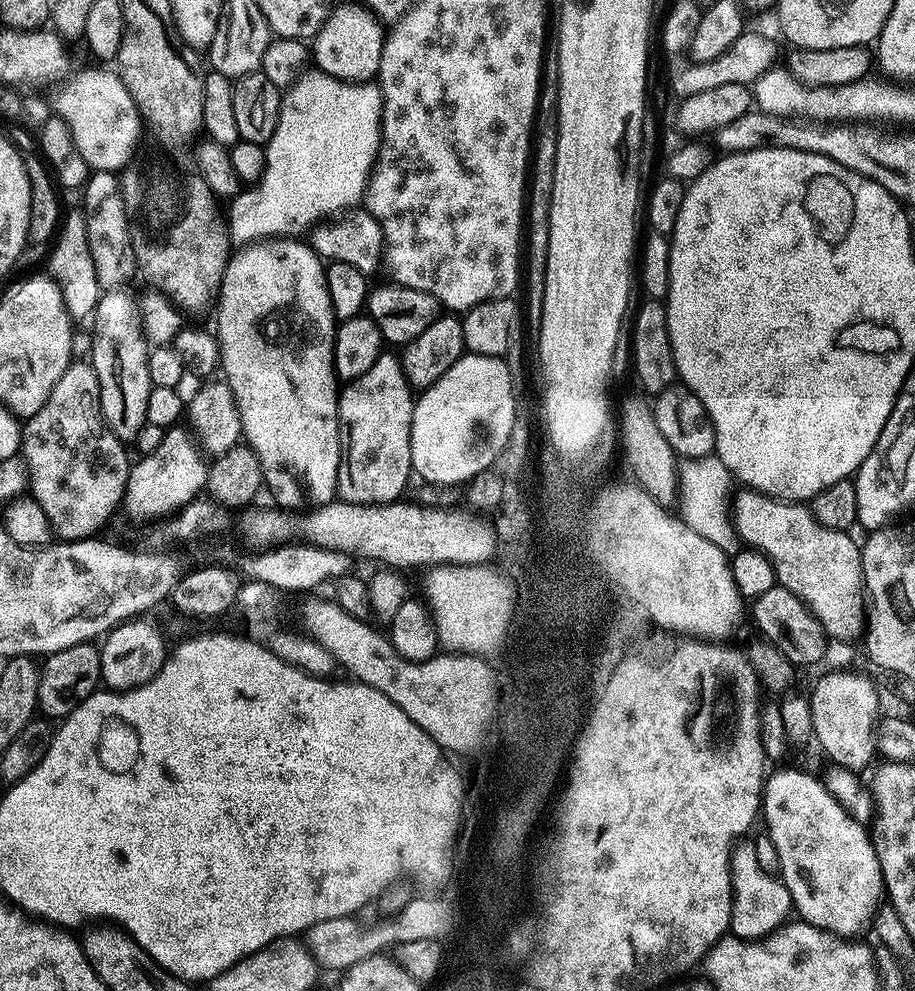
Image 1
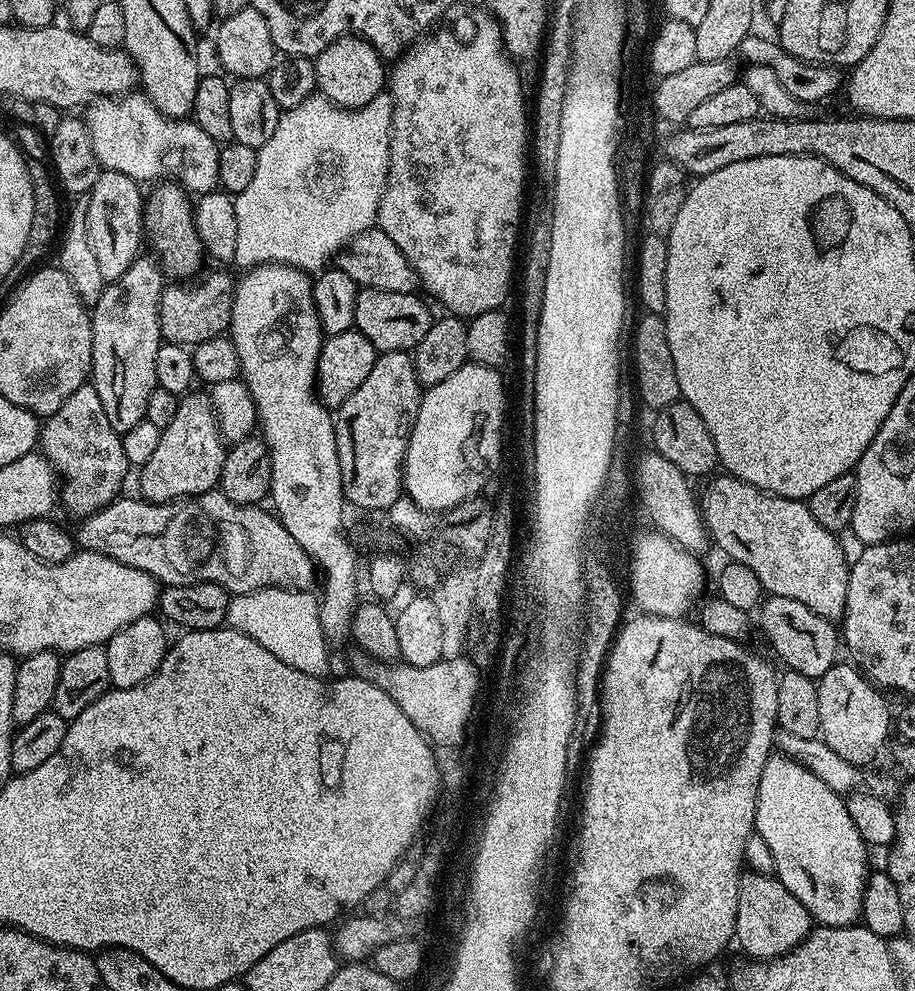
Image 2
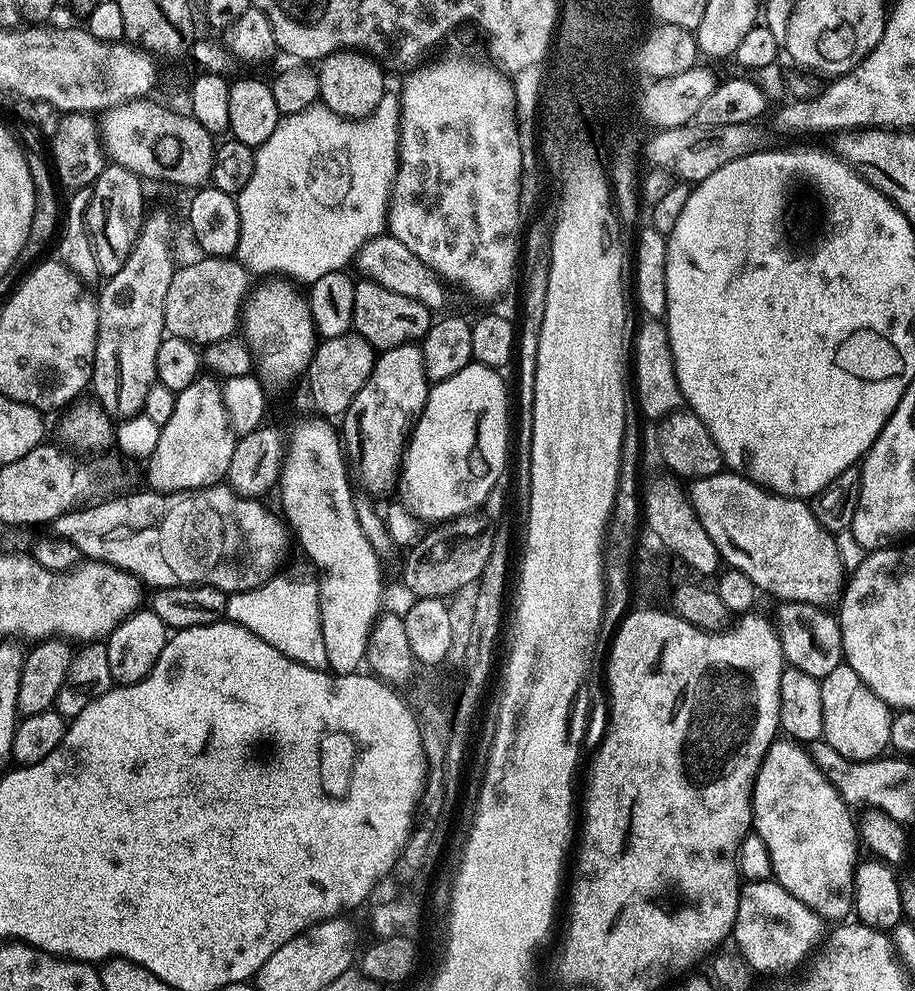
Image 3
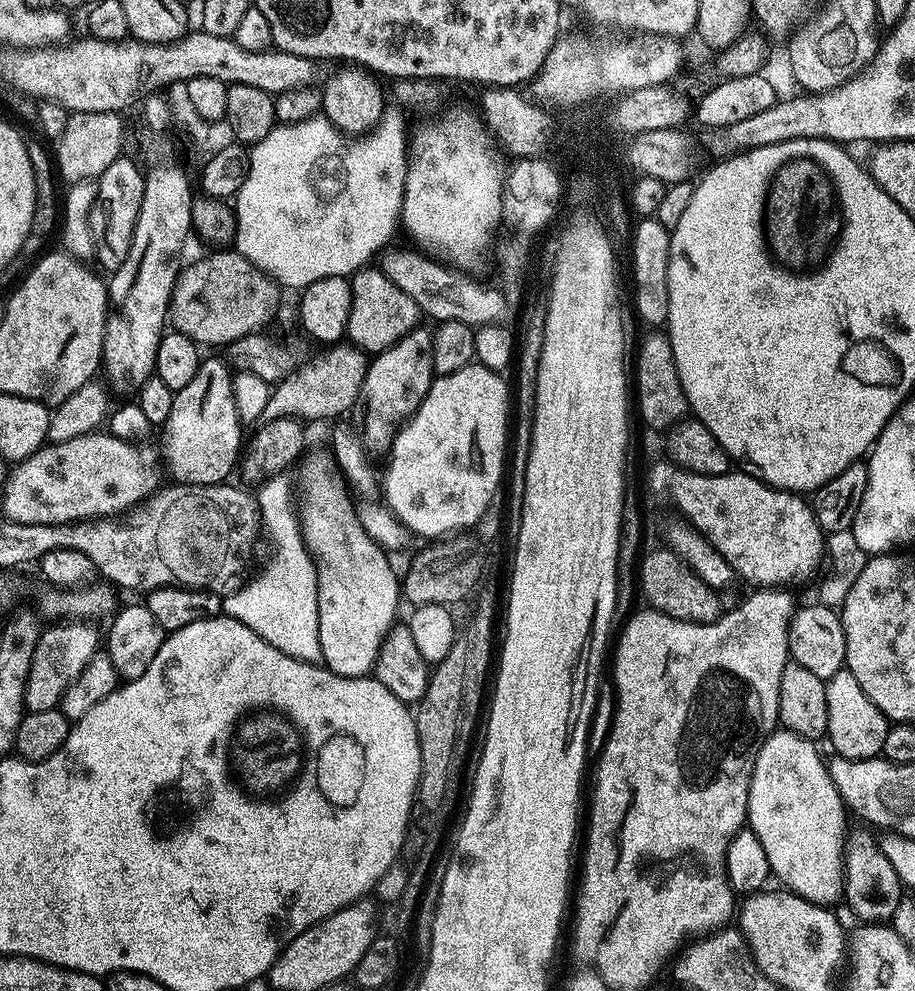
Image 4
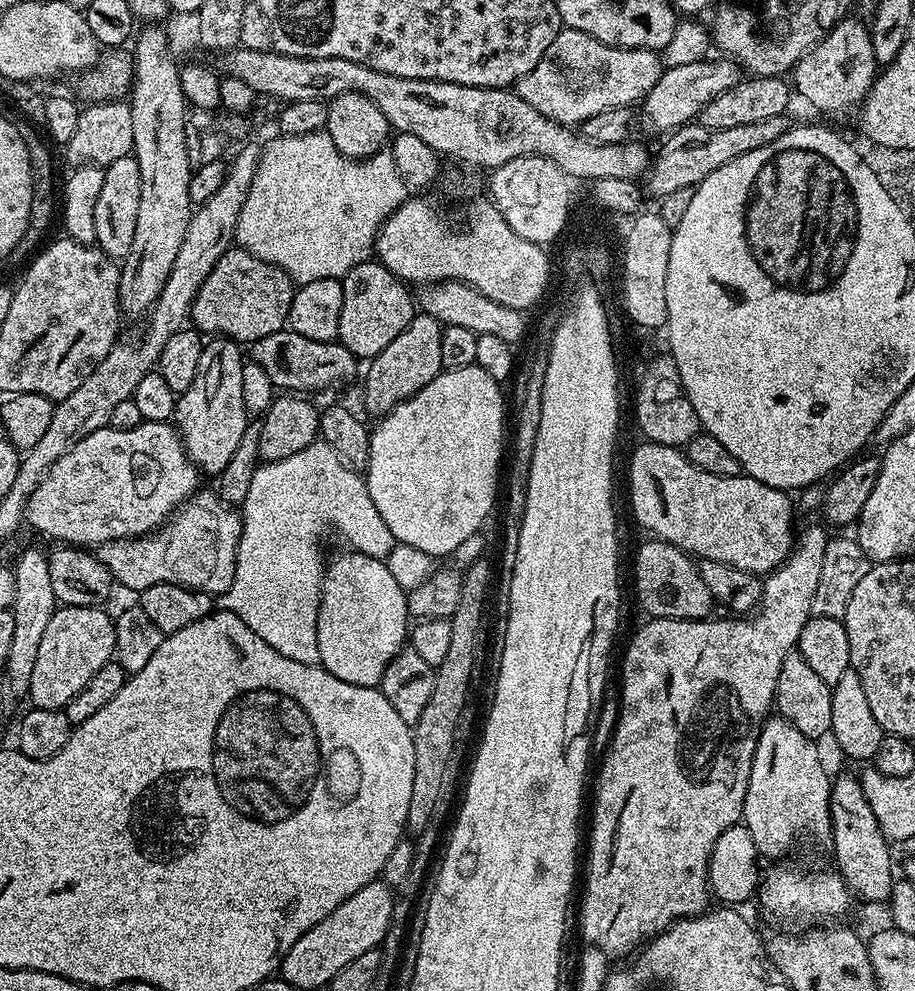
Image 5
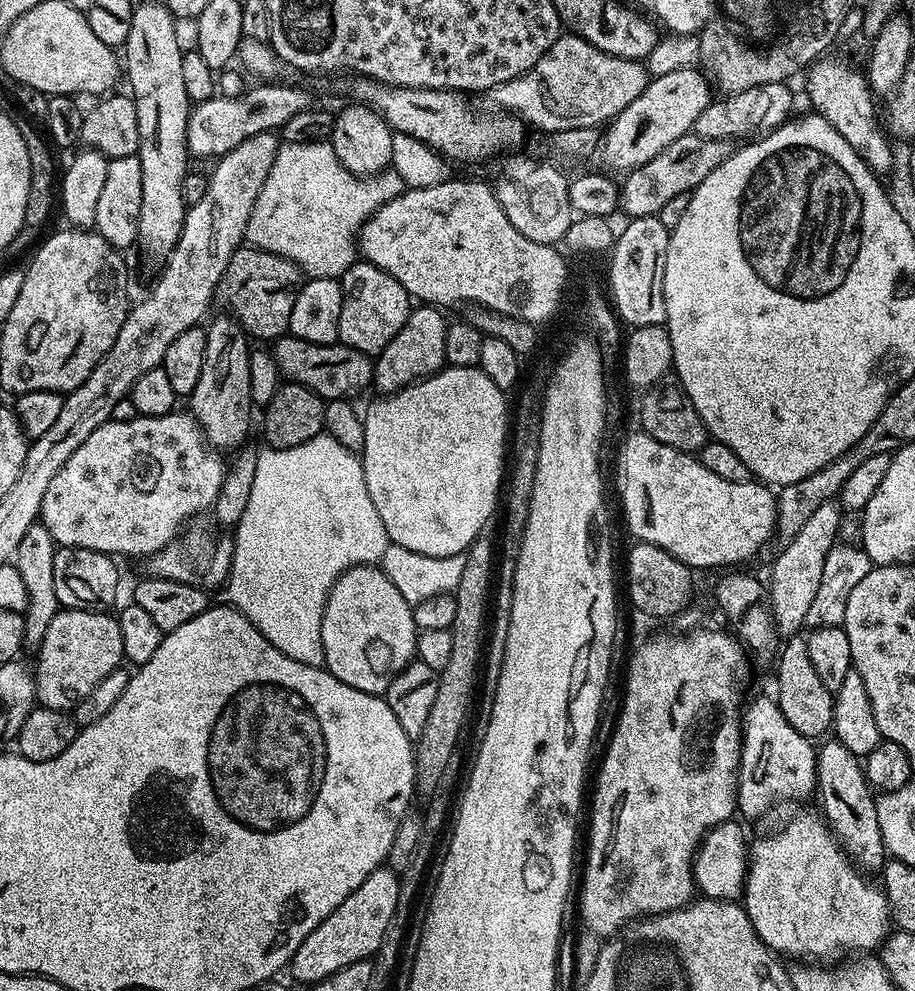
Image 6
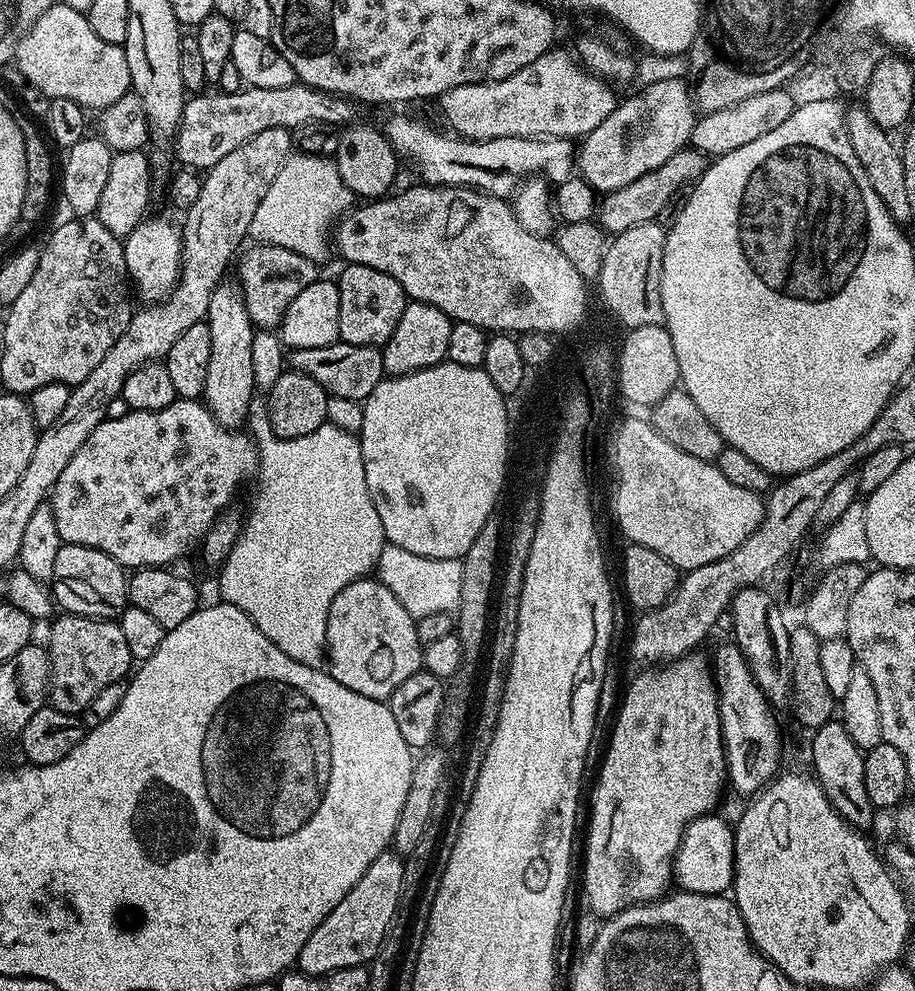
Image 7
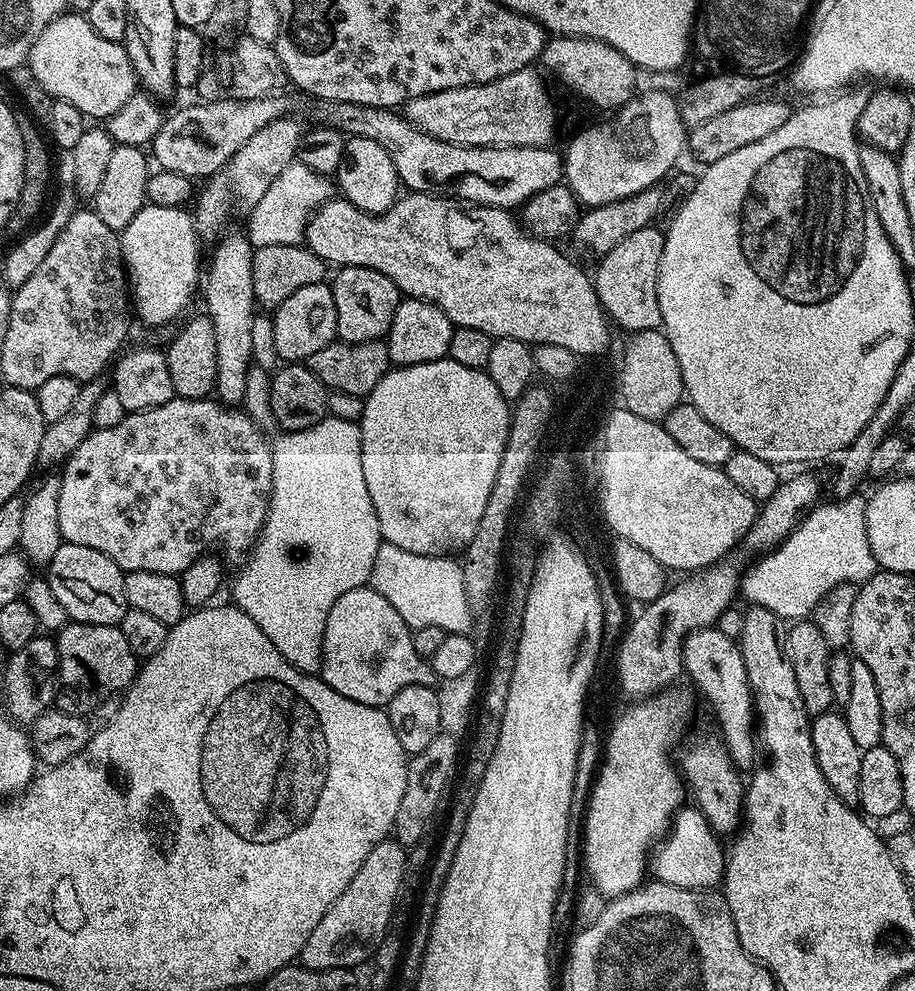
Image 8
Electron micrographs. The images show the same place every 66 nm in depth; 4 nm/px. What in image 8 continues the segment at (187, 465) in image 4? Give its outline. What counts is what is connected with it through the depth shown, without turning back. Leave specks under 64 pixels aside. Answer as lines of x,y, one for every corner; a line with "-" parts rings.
225,231
215,241
212,261
207,261
206,275
202,280
204,288
203,311
214,326
214,346
218,346
218,370
216,371
215,395
220,403
240,406
246,394
248,371
254,366
252,358
252,332
254,318
258,315
258,305
254,294
254,274
252,273
253,247
243,231

